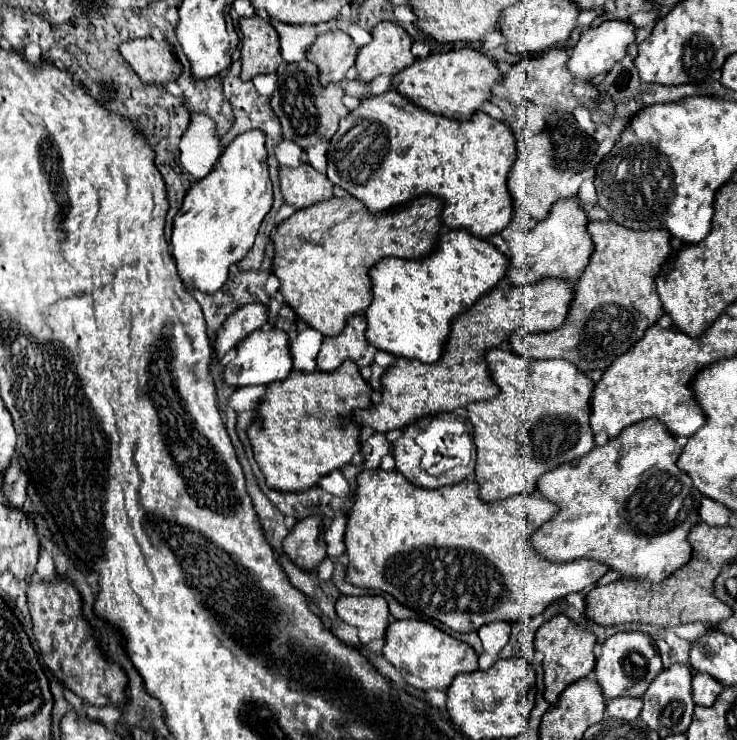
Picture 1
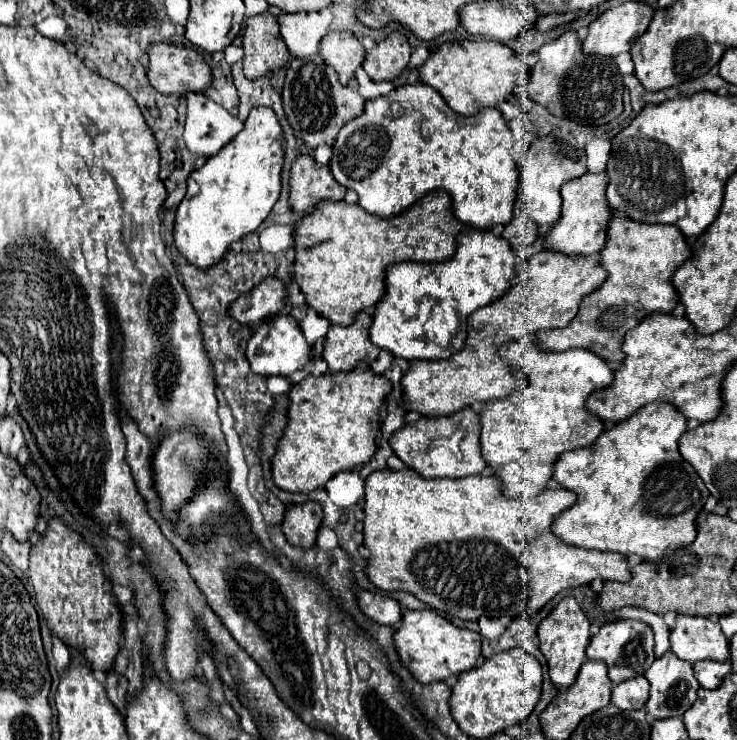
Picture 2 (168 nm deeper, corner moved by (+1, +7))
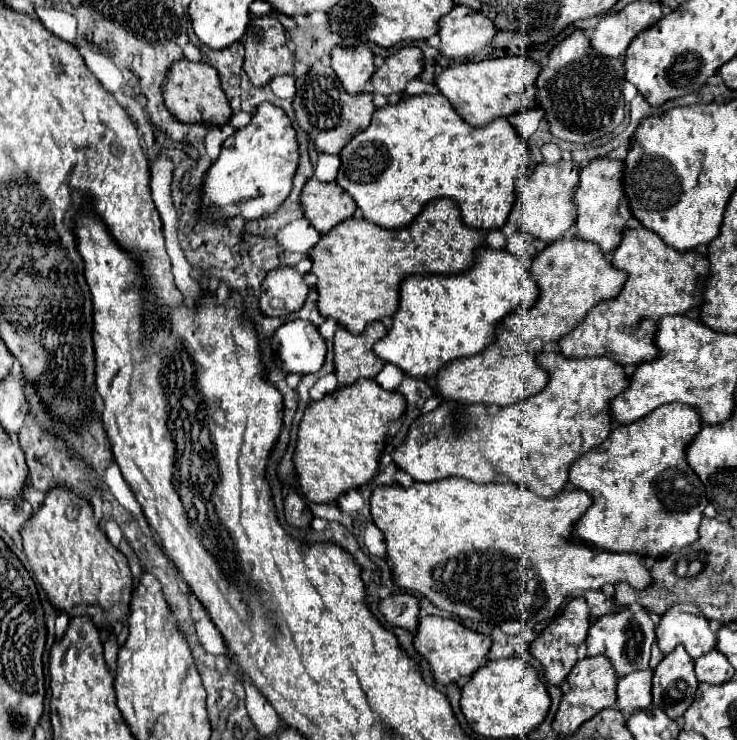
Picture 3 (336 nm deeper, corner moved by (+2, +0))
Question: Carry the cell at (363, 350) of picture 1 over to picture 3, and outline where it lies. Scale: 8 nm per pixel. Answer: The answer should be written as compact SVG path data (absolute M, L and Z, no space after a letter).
M382 322L368 324L362 334L350 334L346 328L336 332L334 364L340 386L350 386L358 378L374 378L382 370L382 366L376 368L378 356L372 352L372 346L384 338L386 332Z

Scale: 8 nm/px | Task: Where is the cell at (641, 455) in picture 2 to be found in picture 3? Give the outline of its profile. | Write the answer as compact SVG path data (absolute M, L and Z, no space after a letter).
M664 404L634 424L622 424L606 438L606 442L570 466L570 482L592 494L594 502L576 522L576 536L590 546L608 552L634 552L642 556L662 558L698 540L698 526L708 504L704 484L686 462L686 448L700 432L702 420L688 404Z

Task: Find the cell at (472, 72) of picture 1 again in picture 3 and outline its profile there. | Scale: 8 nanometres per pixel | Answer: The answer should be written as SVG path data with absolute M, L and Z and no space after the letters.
M504 56L484 62L454 64L436 78L436 86L470 126L486 126L494 118L508 118L526 108L534 108L538 74L540 64L534 62L532 58Z

